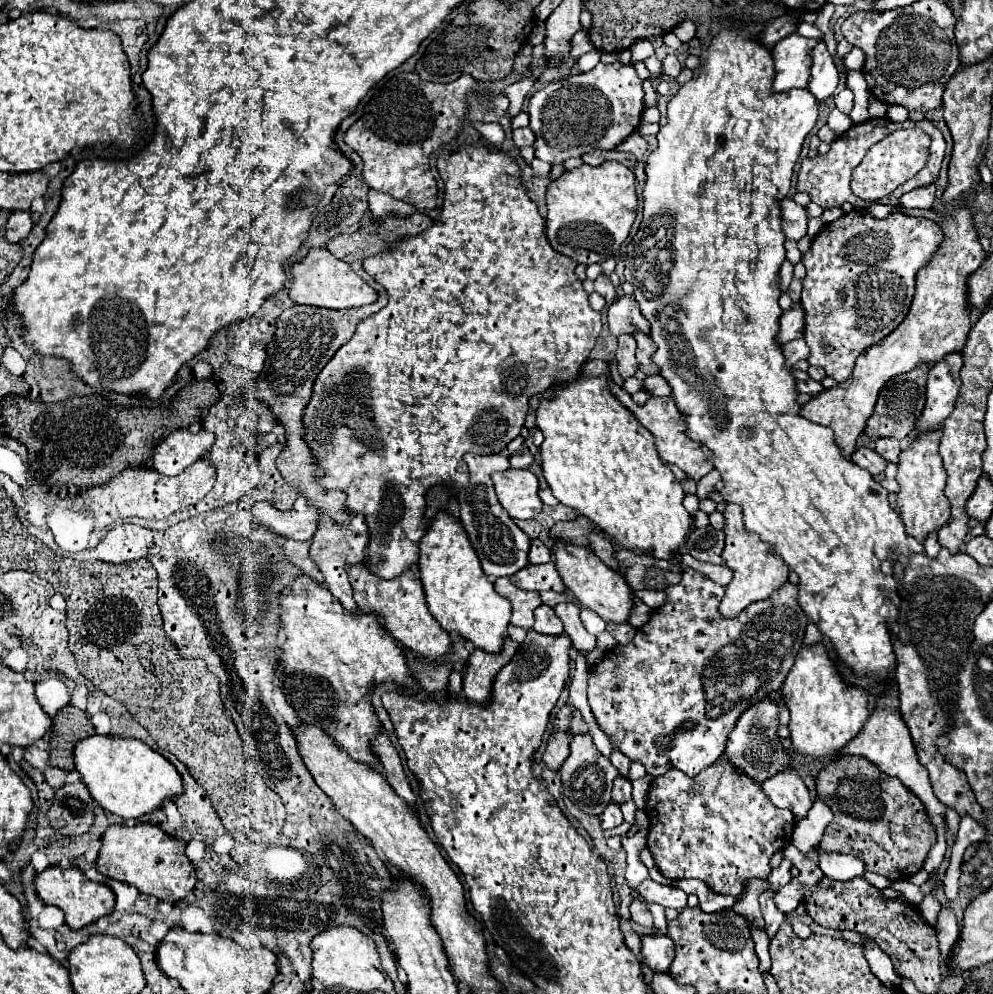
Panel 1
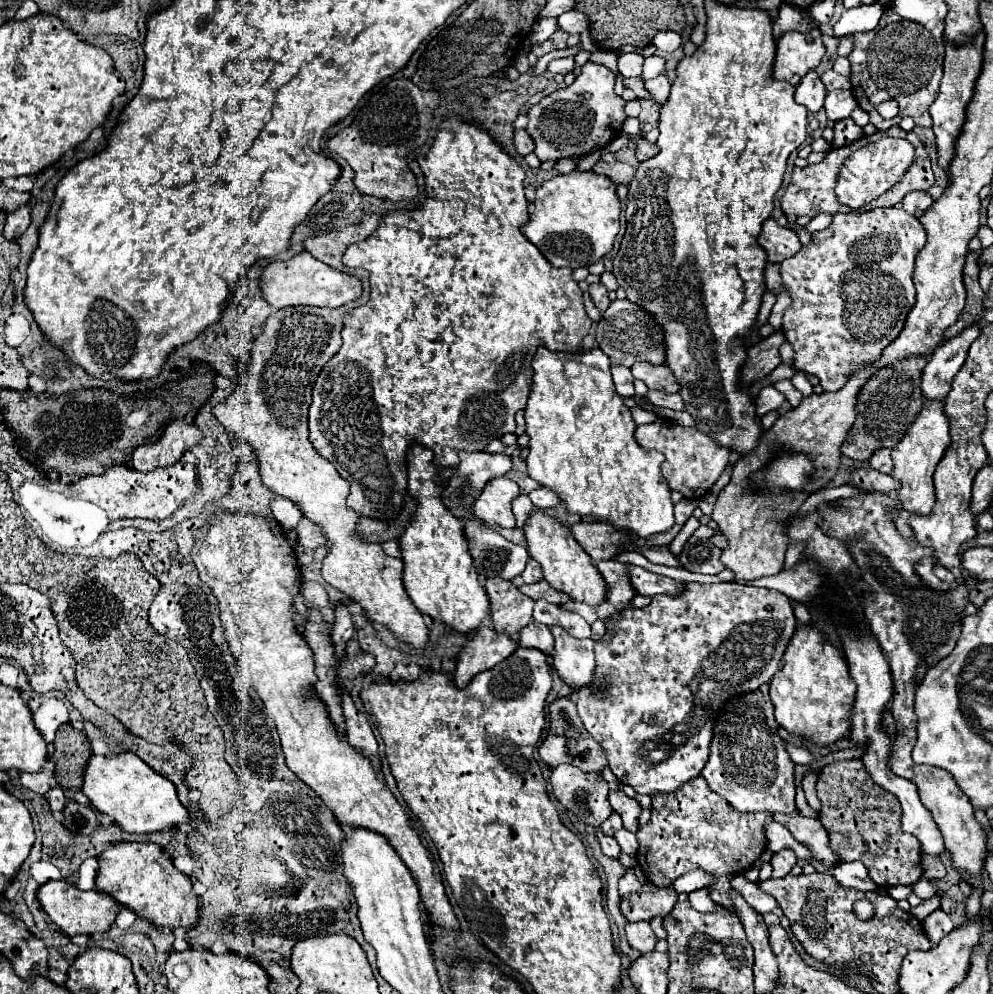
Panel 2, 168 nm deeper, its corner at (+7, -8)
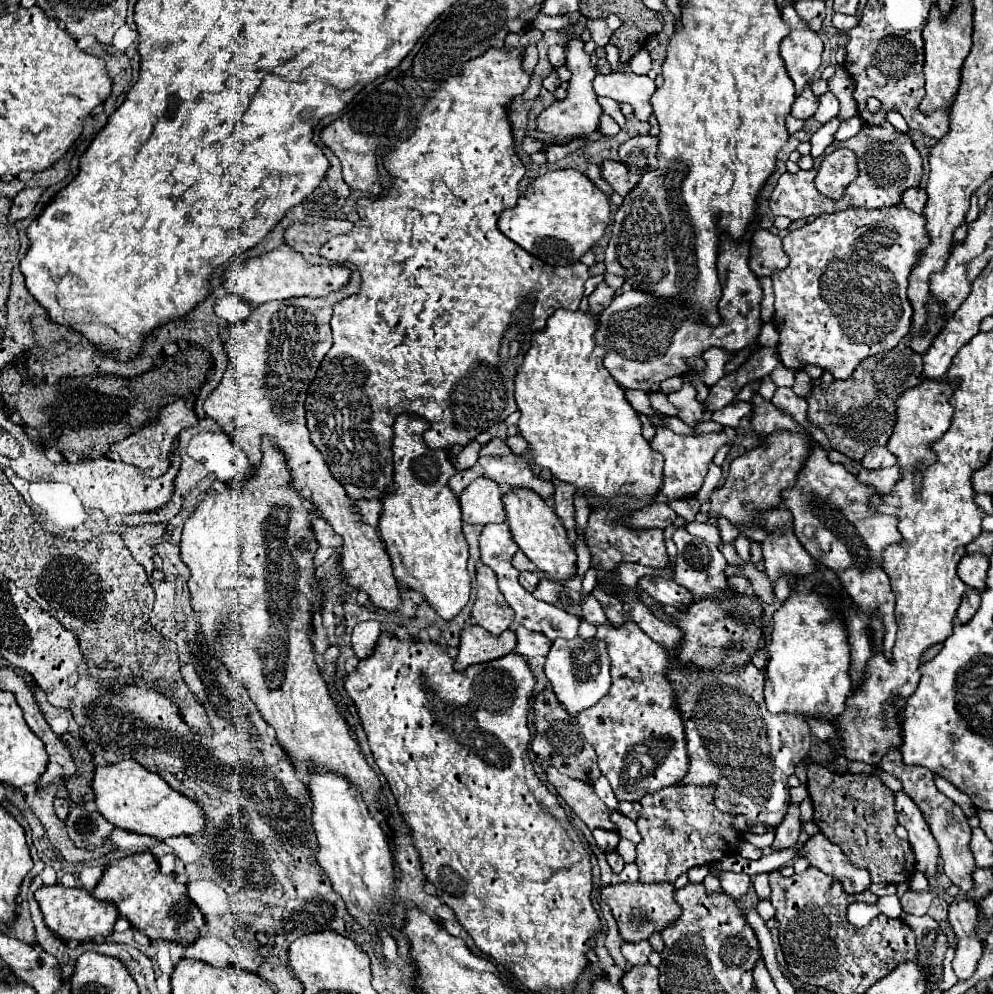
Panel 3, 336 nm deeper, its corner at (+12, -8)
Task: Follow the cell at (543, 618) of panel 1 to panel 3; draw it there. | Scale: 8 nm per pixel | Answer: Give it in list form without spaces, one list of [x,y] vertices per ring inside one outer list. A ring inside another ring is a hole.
[[[522,626],[516,628],[516,636],[518,636],[518,644],[516,644],[516,652],[532,658],[532,656],[546,656],[550,650],[550,640],[534,630],[526,630]]]

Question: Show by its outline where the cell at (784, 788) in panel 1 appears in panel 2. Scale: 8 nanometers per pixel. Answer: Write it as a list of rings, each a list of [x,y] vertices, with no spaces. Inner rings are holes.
[[[793,812],[793,814],[775,813],[773,820],[783,824],[795,836],[795,840],[811,852],[811,858],[815,858],[817,862],[823,862],[829,868],[837,866],[841,862],[841,858],[835,856],[835,852],[831,850],[829,834],[819,820],[805,818],[801,812]]]

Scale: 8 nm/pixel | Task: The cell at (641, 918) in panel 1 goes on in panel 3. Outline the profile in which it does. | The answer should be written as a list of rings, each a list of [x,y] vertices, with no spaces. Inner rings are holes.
[[[640,940],[640,942],[622,942],[622,954],[624,958],[632,964],[646,964],[648,962],[648,954],[652,952],[652,946],[648,940]]]

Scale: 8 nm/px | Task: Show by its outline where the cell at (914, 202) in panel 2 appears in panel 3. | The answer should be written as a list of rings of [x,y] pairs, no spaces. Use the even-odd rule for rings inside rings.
[[[910,188],[910,190],[906,190],[904,194],[902,194],[902,206],[906,206],[906,208],[910,208],[912,212],[918,212],[918,214],[922,214],[922,210],[924,210],[924,204],[926,204],[926,192],[922,190],[922,188]]]

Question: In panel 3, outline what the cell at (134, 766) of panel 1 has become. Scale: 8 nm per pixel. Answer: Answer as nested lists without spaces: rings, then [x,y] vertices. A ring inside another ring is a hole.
[[[122,760],[108,766],[96,766],[94,780],[94,802],[98,806],[98,812],[114,826],[146,834],[156,840],[166,840],[170,836],[192,836],[204,828],[204,816],[196,802],[186,800],[182,794],[172,790],[158,774],[148,772],[144,766],[140,766],[134,760]]]

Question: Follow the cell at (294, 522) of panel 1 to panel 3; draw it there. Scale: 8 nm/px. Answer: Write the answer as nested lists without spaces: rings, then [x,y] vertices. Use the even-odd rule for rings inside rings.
[[[314,518],[310,526],[312,526],[312,530],[316,534],[316,542],[320,546],[332,546],[332,548],[340,548],[342,546],[342,538],[338,534],[334,534],[332,526],[326,524],[322,518]]]

